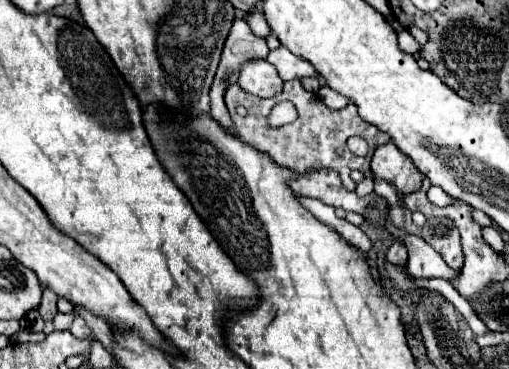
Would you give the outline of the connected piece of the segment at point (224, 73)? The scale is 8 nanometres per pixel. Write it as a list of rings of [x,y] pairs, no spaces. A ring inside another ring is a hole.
[[[234,19],[230,35],[224,43],[224,51],[222,51],[222,59],[220,59],[214,83],[210,87],[210,115],[232,133],[236,133],[236,129],[224,105],[224,91],[230,83],[238,81],[238,69],[244,61],[266,59],[268,53],[270,49],[266,41],[256,37],[244,19]]]

